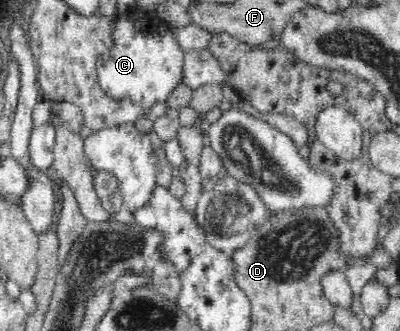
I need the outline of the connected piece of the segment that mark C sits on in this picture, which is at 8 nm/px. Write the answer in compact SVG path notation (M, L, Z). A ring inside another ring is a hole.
M126 17L114 22L113 44L96 62L97 82L106 97L130 101L147 110L165 101L182 79L183 51L177 46L172 28L155 28L130 21Z

